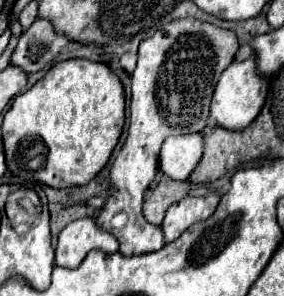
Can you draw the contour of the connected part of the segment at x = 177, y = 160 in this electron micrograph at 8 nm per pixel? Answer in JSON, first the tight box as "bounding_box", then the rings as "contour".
{"bounding_box":[159,134,203,180],"contour":[[[183,134],[169,136],[163,142],[159,168],[171,180],[187,180],[197,162],[203,156],[203,138],[201,134]]]}

